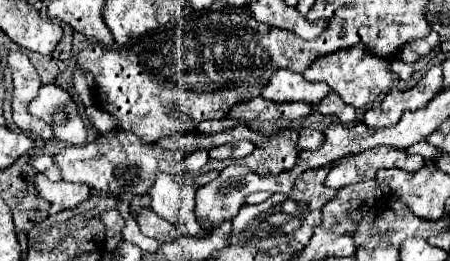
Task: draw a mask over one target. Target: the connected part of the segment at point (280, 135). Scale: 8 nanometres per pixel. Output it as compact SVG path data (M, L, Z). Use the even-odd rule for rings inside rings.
M247 127L247 139L255 143L255 151L249 157L239 159L239 163L247 165L249 171L261 177L289 171L293 169L297 159L297 149L295 149L297 137L299 137L299 131L295 127L281 127L271 135L265 131Z

